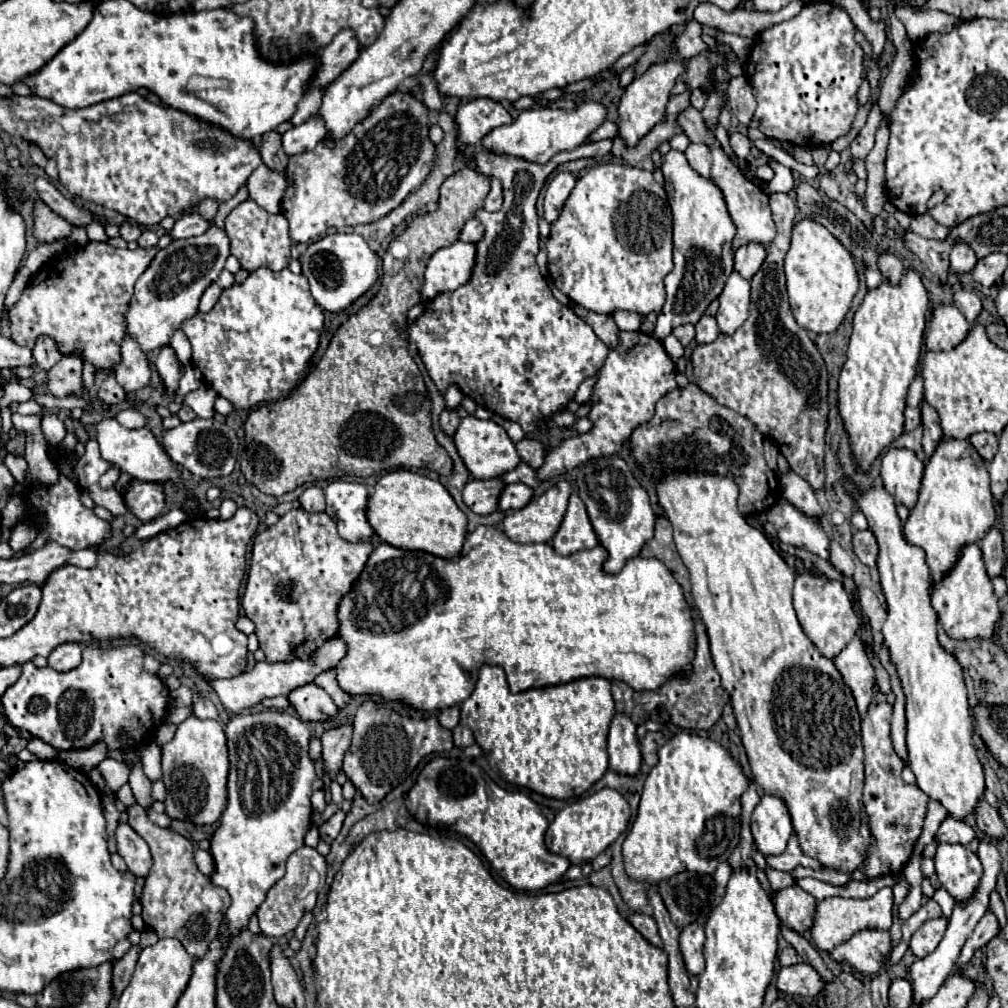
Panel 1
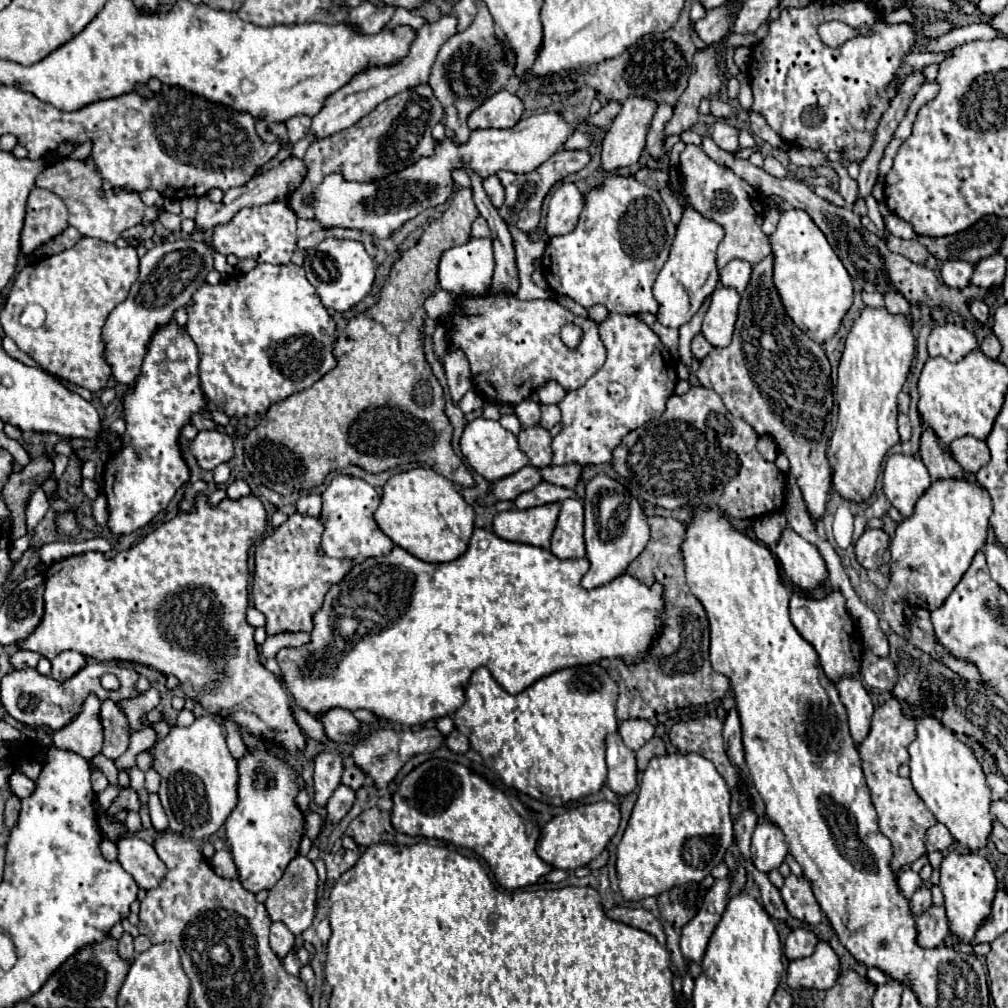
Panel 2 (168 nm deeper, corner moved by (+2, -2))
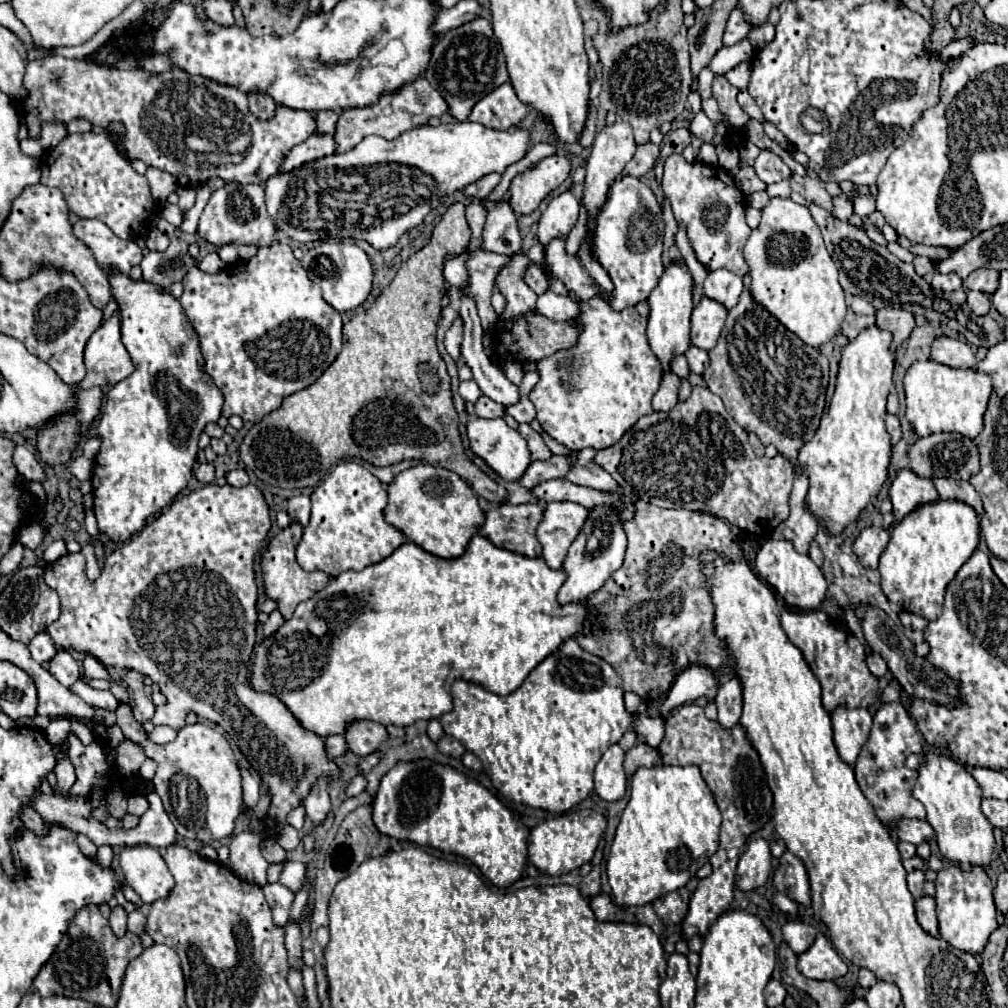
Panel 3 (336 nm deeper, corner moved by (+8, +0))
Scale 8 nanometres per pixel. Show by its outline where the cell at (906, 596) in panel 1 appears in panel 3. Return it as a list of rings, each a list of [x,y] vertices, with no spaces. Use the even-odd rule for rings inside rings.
[[[922,752],[924,764],[916,770],[916,786],[912,796],[920,800],[928,812],[926,820],[936,832],[940,854],[950,862],[962,862],[962,866],[988,866],[994,852],[992,824],[980,810],[982,788],[974,776],[966,770],[966,764],[954,760],[944,752]]]

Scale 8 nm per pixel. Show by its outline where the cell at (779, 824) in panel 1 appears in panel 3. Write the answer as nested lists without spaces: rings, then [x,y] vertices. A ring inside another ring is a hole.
[[[764,838],[750,840],[746,844],[746,850],[740,854],[738,862],[738,878],[736,886],[744,892],[754,890],[758,886],[764,886],[770,872],[772,872],[772,852],[770,842]]]

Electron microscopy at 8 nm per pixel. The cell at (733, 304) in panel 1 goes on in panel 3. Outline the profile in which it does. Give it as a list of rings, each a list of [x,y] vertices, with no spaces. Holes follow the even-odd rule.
[[[702,298],[700,304],[692,312],[692,330],[690,330],[690,344],[710,350],[716,346],[716,340],[724,328],[728,310],[710,298]]]

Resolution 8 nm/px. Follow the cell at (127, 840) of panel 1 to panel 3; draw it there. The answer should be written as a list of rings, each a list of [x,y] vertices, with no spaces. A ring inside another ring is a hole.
[[[144,844],[124,846],[118,860],[126,886],[130,886],[142,902],[164,898],[174,888],[174,878],[156,848]]]

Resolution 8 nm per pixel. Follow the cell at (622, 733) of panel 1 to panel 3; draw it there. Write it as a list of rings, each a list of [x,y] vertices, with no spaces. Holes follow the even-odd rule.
[[[612,744],[596,764],[594,792],[608,802],[620,800],[626,794],[626,772],[624,772],[624,750]]]

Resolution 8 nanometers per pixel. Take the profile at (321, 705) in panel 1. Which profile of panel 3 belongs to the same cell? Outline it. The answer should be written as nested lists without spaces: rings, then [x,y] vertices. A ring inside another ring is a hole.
[[[354,720],[346,726],[344,740],[348,750],[358,756],[368,756],[376,752],[376,748],[388,738],[388,732],[382,724],[372,720]]]

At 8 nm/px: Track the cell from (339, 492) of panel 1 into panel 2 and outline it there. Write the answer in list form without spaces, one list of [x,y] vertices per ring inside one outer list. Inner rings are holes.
[[[334,476],[330,486],[322,494],[322,514],[320,520],[324,524],[322,540],[320,540],[320,552],[334,558],[348,558],[356,564],[364,562],[366,558],[386,556],[392,552],[394,542],[378,528],[374,520],[376,506],[380,504],[380,496],[374,486],[368,482],[354,478],[354,476]]]

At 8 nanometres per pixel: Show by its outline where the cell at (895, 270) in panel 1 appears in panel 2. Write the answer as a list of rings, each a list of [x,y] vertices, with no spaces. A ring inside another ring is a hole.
[[[888,292],[888,294],[884,296],[884,300],[886,300],[888,312],[908,316],[908,320],[912,322],[912,310],[910,310],[910,304],[906,302],[906,298],[904,298],[902,294],[898,294],[898,292]]]

